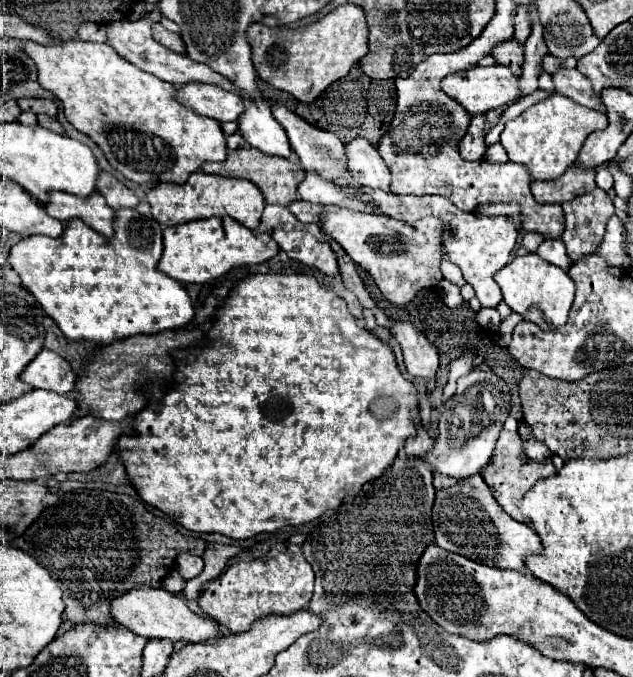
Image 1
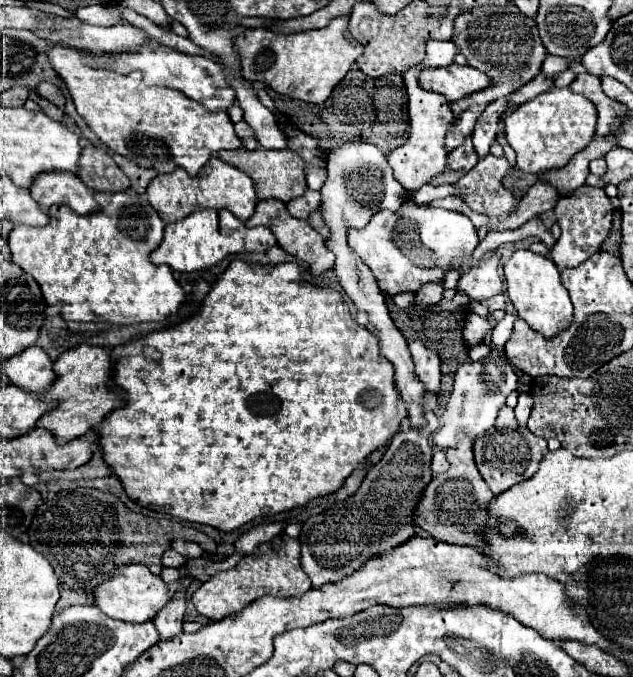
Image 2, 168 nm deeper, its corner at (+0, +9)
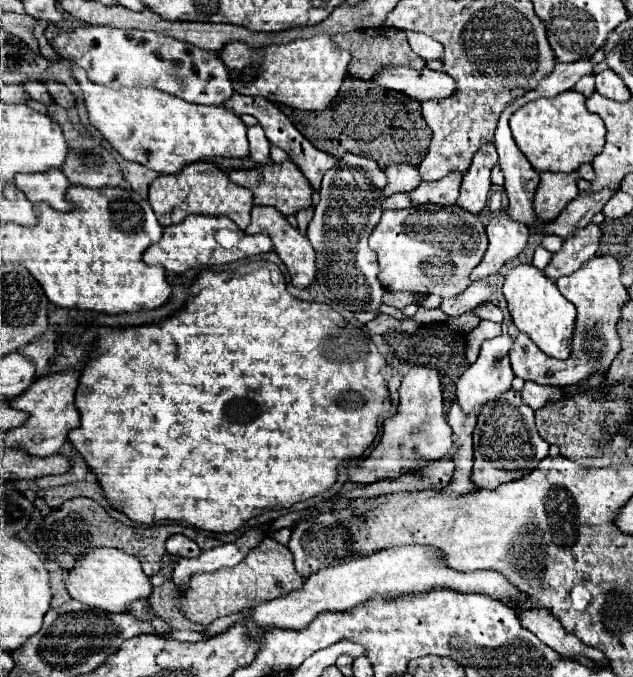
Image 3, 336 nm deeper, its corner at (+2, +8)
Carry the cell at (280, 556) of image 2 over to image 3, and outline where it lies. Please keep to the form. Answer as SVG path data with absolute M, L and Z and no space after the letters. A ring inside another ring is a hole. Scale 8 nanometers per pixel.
M264 536L260 544L234 568L222 568L208 574L198 574L188 584L188 590L180 594L180 610L184 616L196 624L208 626L220 616L230 616L248 610L260 602L274 600L276 596L286 596L302 586L300 574L294 570L294 556L288 546L276 542L272 536Z

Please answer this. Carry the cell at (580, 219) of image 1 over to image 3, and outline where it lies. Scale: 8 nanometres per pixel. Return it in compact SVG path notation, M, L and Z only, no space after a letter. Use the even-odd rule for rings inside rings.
M596 224L578 228L570 238L564 240L562 250L552 254L552 260L544 268L544 274L552 280L558 280L560 276L576 272L586 260L596 256L600 238L602 238L602 230Z

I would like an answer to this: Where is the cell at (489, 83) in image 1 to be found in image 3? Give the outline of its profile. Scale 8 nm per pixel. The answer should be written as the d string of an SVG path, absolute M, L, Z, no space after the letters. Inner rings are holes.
M410 66L384 68L374 76L374 80L382 88L404 92L406 96L416 98L420 102L448 98L456 92L456 80L450 74L430 68L422 70L414 70Z

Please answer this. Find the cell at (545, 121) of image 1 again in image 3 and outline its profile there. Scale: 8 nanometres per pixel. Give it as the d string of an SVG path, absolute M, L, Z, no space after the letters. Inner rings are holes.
M574 90L560 92L554 98L538 98L518 108L510 118L514 142L538 172L572 172L592 162L604 144L604 120L584 106L584 96Z

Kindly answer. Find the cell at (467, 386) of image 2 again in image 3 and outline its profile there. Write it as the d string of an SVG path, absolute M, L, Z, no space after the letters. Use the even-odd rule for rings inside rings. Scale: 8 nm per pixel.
M500 334L496 338L486 340L480 348L478 360L462 372L462 376L456 382L456 396L458 396L458 404L464 410L464 414L470 414L470 412L478 414L486 404L496 402L504 392L508 392L512 388L514 372L510 368L510 360L508 360L510 346L512 346L512 338L508 334Z

